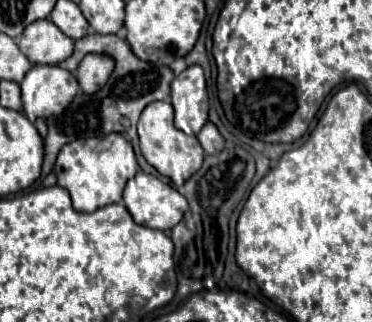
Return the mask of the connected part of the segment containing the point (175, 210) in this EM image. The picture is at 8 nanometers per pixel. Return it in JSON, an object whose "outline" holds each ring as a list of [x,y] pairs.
{"outline":[[[137,172],[135,178],[131,178],[127,182],[125,192],[123,192],[123,202],[137,224],[149,226],[149,228],[159,228],[159,230],[171,230],[175,224],[179,224],[183,220],[183,214],[189,208],[187,200],[171,184],[159,180],[153,174],[145,174],[145,172]]]}

